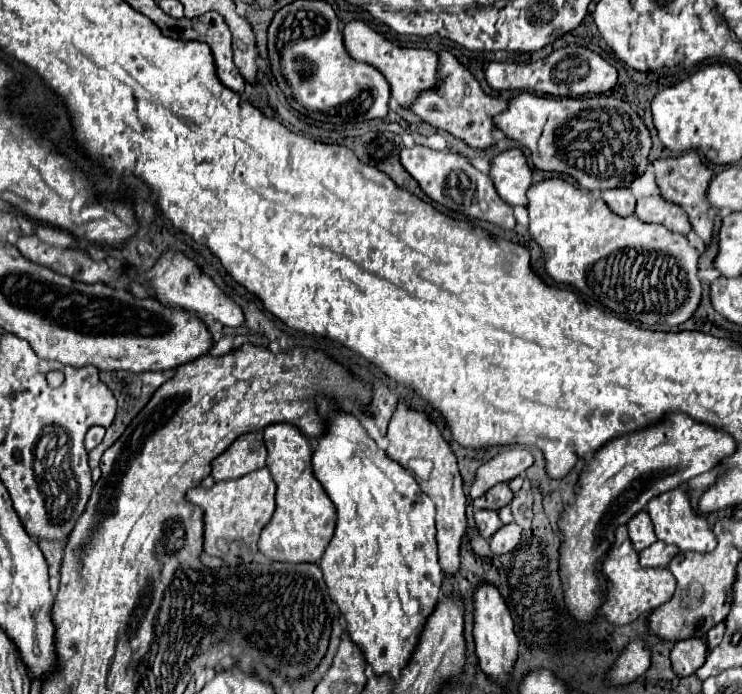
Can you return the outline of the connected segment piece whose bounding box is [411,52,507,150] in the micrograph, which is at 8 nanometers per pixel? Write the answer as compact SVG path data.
M439 52L439 82L433 90L425 90L415 100L411 110L421 120L429 122L431 126L435 126L439 130L445 130L445 132L453 134L455 138L465 140L471 148L487 150L495 144L495 140L491 136L493 130L495 130L493 116L507 110L507 100L487 96L481 90L479 82L473 78L473 74L465 66L461 66L459 60L453 54Z

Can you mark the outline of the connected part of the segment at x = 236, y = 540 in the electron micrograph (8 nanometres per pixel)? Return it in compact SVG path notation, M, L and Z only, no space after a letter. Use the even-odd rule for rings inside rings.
M261 468L235 480L217 482L213 488L191 488L187 492L187 500L199 504L205 510L205 552L223 558L231 566L239 566L251 562L257 554L259 534L275 512L275 482L269 474L269 468ZM217 538L223 538L227 542L227 554L215 548Z

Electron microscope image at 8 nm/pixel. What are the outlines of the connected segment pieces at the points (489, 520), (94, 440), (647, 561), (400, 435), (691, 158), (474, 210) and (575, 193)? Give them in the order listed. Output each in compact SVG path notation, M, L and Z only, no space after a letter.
M477 510L475 512L475 524L477 524L479 534L485 540L489 540L501 528L501 520L499 520L499 514L495 510Z
M95 426L93 430L89 430L84 439L85 448L87 448L87 450L93 450L93 448L103 440L103 436L105 436L105 428L101 428L101 426L99 426L99 428Z
M655 542L651 544L649 548L645 548L643 552L639 552L639 558L641 558L641 566L647 566L647 568L655 568L655 566L667 566L673 556L679 552L677 546L673 544L665 544L665 542Z
M405 400L397 402L397 408L389 420L387 438L391 442L387 448L387 456L391 460L399 462L401 466L407 466L407 462L411 458L427 458L435 464L429 480L421 480L421 488L435 502L435 508L437 508L435 522L437 522L439 564L441 564L443 572L453 576L459 568L459 544L461 544L461 536L465 534L465 528L467 528L465 494L463 494L463 480L461 480L461 474L457 468L457 458L455 458L451 446L443 440L437 424L427 414L411 410Z
M685 152L685 154L675 156L675 158L655 160L653 166L655 166L655 176L657 176L657 186L661 188L661 196L665 200L681 206L687 212L693 230L709 246L711 238L713 238L713 220L709 218L709 208L711 206L709 206L709 202L705 198L705 190L709 188L713 172L707 166L703 166L697 152Z
M413 146L413 148L403 148L399 154L399 160L401 160L403 168L419 182L421 190L437 204L441 204L453 212L465 214L469 218L493 222L501 228L515 226L513 208L499 198L491 178L487 174L479 172L477 168L473 168L465 156L453 154L449 150L439 152L439 150L431 150L427 146Z
M549 178L549 180L543 180L539 184L533 184L529 190L527 190L527 198L529 198L529 232L531 236L535 238L535 242L543 248L543 254L545 254L545 268L547 268L547 274L561 282L561 284L569 284L573 288L577 288L579 292L587 294L589 298L595 298L599 300L599 304L603 304L605 308L609 308L611 312L617 312L617 314L623 314L631 320L637 320L641 324L647 324L647 326L657 326L657 324L665 324L665 326L679 326L683 324L685 320L689 320L693 316L693 312L697 310L699 302L701 302L701 294L703 294L703 288L701 288L701 282L697 278L697 258L699 258L699 252L689 244L689 240L677 232L671 232L667 230L665 226L661 224L647 224L647 222L641 222L637 216L631 216L635 212L635 196L631 194L631 190L627 188L615 188L615 190L605 190L603 194L603 200L599 196L593 196L591 198L591 192L583 190L583 188L575 188L573 184L561 180L561 178Z

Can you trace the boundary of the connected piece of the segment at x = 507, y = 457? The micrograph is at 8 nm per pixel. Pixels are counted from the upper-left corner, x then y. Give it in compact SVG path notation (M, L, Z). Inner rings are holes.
M515 446L511 450L497 454L493 460L489 460L477 470L477 478L469 492L471 498L475 500L483 496L491 486L499 482L513 480L515 476L525 472L529 466L533 466L533 454L525 446Z

